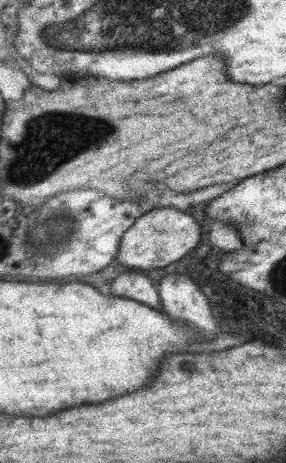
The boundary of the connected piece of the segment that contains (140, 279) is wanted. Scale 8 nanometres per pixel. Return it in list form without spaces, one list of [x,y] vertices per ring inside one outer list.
[[[138,272],[120,274],[112,282],[112,294],[140,300],[142,304],[148,304],[150,308],[156,308],[162,312],[163,306],[157,285],[144,274],[138,274]]]

